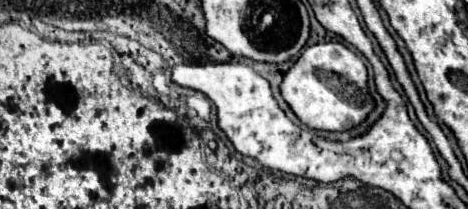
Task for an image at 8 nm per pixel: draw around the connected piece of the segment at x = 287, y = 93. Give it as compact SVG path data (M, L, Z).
M325 42L303 50L301 58L283 78L281 96L305 126L325 132L343 132L365 122L375 110L375 102L371 102L367 92L367 80L367 68L357 54L339 42Z

